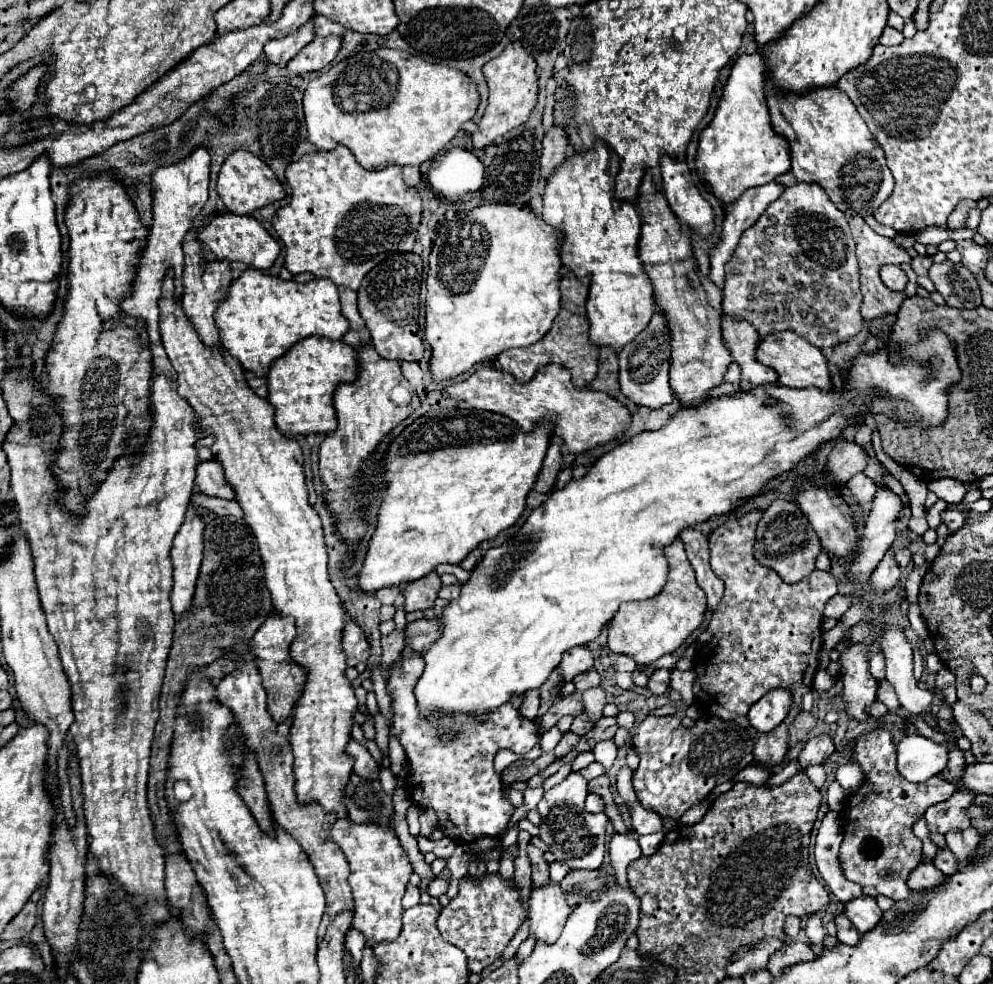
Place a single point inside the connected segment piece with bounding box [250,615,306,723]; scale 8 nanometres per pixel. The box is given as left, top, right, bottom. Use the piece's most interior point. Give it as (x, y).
(282, 680)

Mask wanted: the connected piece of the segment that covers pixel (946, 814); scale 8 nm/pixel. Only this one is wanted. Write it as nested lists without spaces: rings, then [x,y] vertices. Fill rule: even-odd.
[[[956,791],[950,799],[930,806],[924,814],[929,831],[946,835],[948,831],[964,831],[966,827],[970,827],[968,817],[970,803],[972,803],[970,793]]]

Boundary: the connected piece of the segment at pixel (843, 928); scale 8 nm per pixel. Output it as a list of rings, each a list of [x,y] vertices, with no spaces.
[[[842,913],[836,917],[836,927],[838,927],[838,941],[844,945],[856,945],[860,941],[860,933],[854,929],[852,921]]]

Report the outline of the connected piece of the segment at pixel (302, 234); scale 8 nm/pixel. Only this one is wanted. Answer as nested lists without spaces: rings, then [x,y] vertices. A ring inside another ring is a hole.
[[[336,145],[332,151],[314,151],[286,167],[286,183],[292,189],[288,205],[280,207],[272,217],[272,227],[286,247],[284,267],[296,273],[312,273],[328,277],[336,285],[356,291],[364,275],[392,253],[412,251],[416,227],[422,217],[422,199],[414,187],[402,181],[402,167],[388,165],[382,169],[364,169],[350,149]]]

